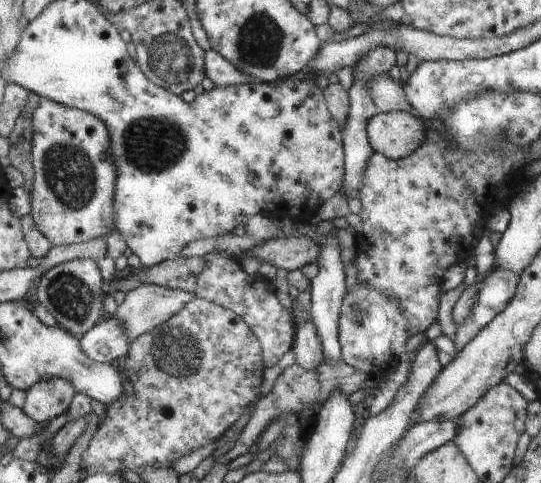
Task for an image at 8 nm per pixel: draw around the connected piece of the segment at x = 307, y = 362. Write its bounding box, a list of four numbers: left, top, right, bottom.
[296,319,324,370]

